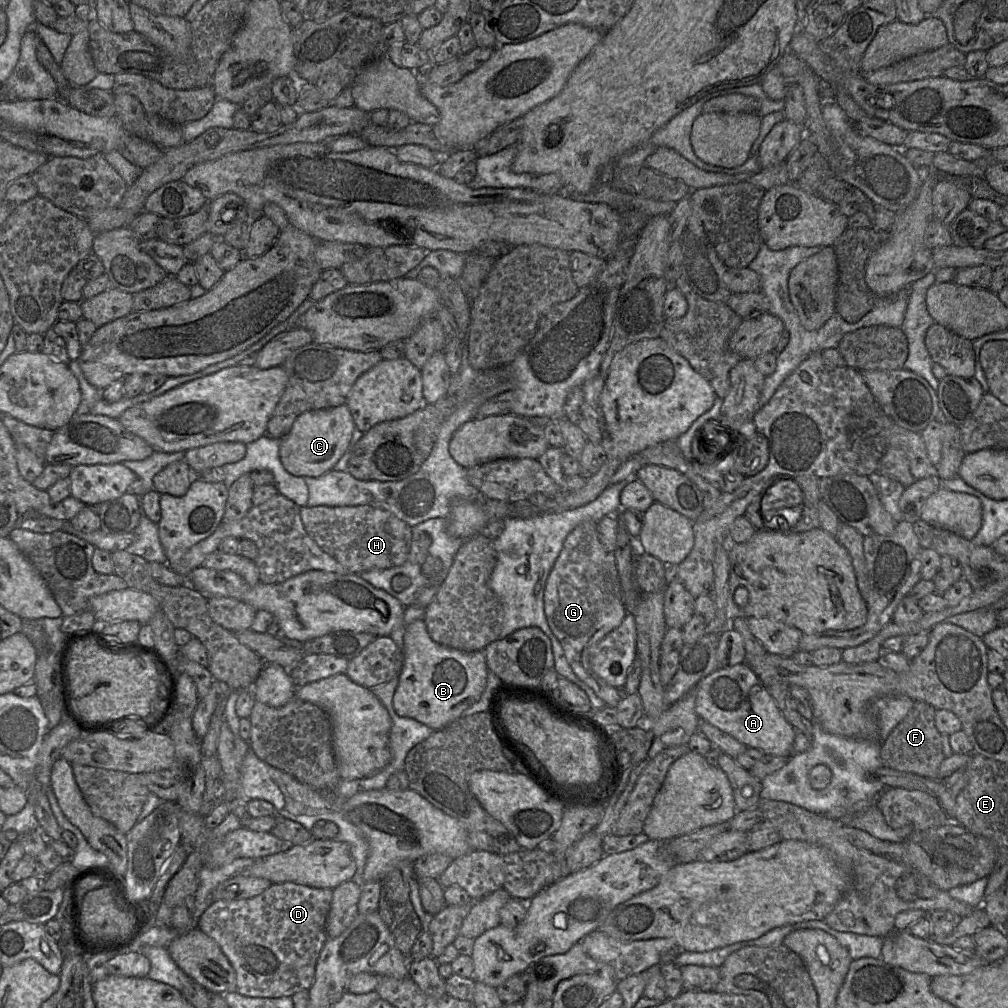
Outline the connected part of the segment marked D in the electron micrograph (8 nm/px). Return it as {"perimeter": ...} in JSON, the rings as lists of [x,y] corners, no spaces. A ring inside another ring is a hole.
{"perimeter":[[[294,882],[272,884],[258,896],[240,900],[218,900],[198,920],[198,929],[211,937],[235,969],[236,992],[249,997],[280,998],[309,990],[314,982],[319,955],[327,941],[326,919],[333,889],[315,888]]]}

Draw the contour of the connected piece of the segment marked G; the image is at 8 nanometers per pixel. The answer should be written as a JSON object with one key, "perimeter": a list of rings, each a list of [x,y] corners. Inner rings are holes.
{"perimeter":[[[582,522],[566,537],[546,581],[544,613],[574,674],[589,686],[606,706],[616,707],[625,696],[622,688],[609,686],[593,672],[589,661],[590,648],[618,627],[627,614],[622,601],[614,553],[606,551],[601,545],[596,524]]]}

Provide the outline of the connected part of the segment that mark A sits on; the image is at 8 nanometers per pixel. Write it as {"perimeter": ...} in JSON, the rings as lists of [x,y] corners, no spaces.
{"perimeter":[[[746,664],[721,666],[696,685],[695,710],[704,720],[731,735],[747,747],[774,756],[789,758],[797,730],[783,716],[775,700],[756,673]]]}

